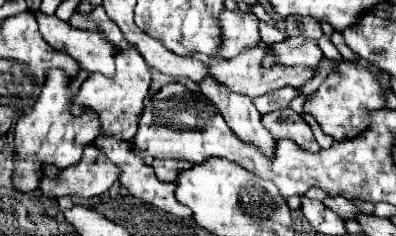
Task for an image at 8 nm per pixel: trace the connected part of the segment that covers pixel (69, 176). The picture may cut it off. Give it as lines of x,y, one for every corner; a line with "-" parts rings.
92,143
92,145
86,145
84,149
84,157
78,165
74,167
66,167
64,171
58,171
58,169
50,169
46,167
44,169
44,179
40,183
40,191
48,197
64,197
64,195
80,195
80,197
96,197
96,195
102,195
106,193
114,181
118,179
118,165
114,165
110,159
106,159
104,153
100,153
100,149

